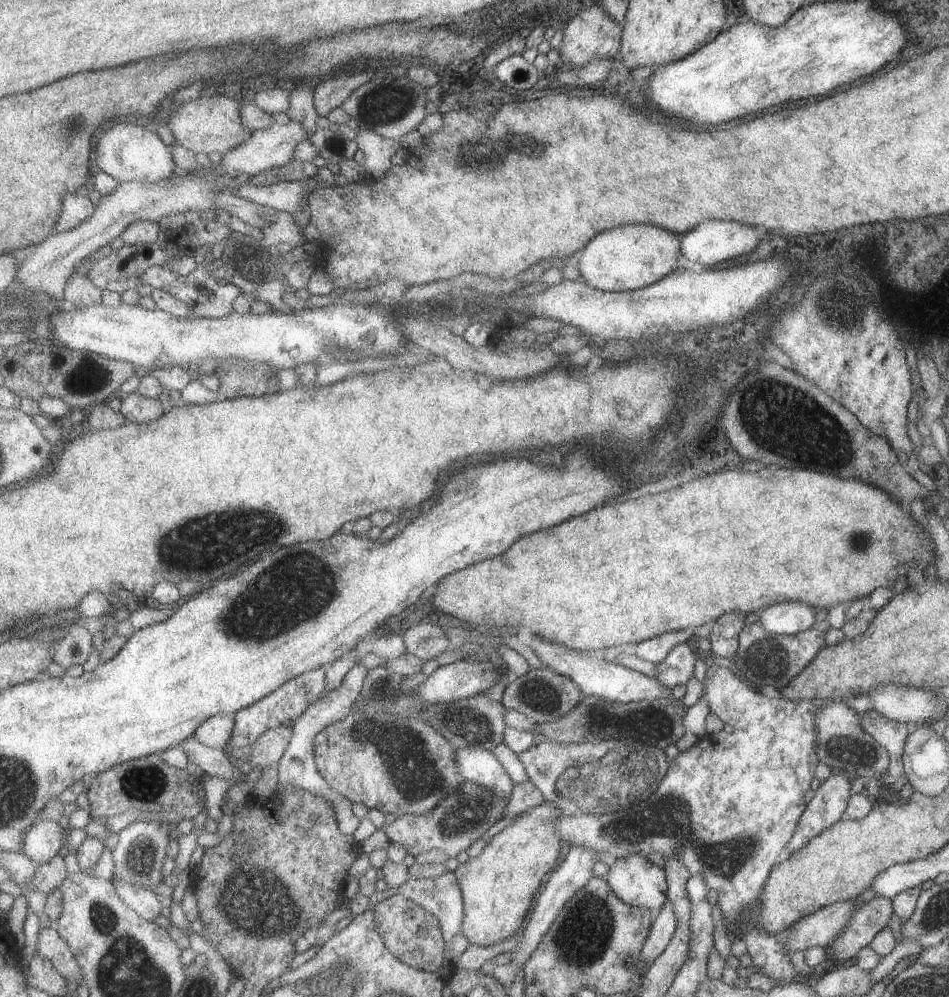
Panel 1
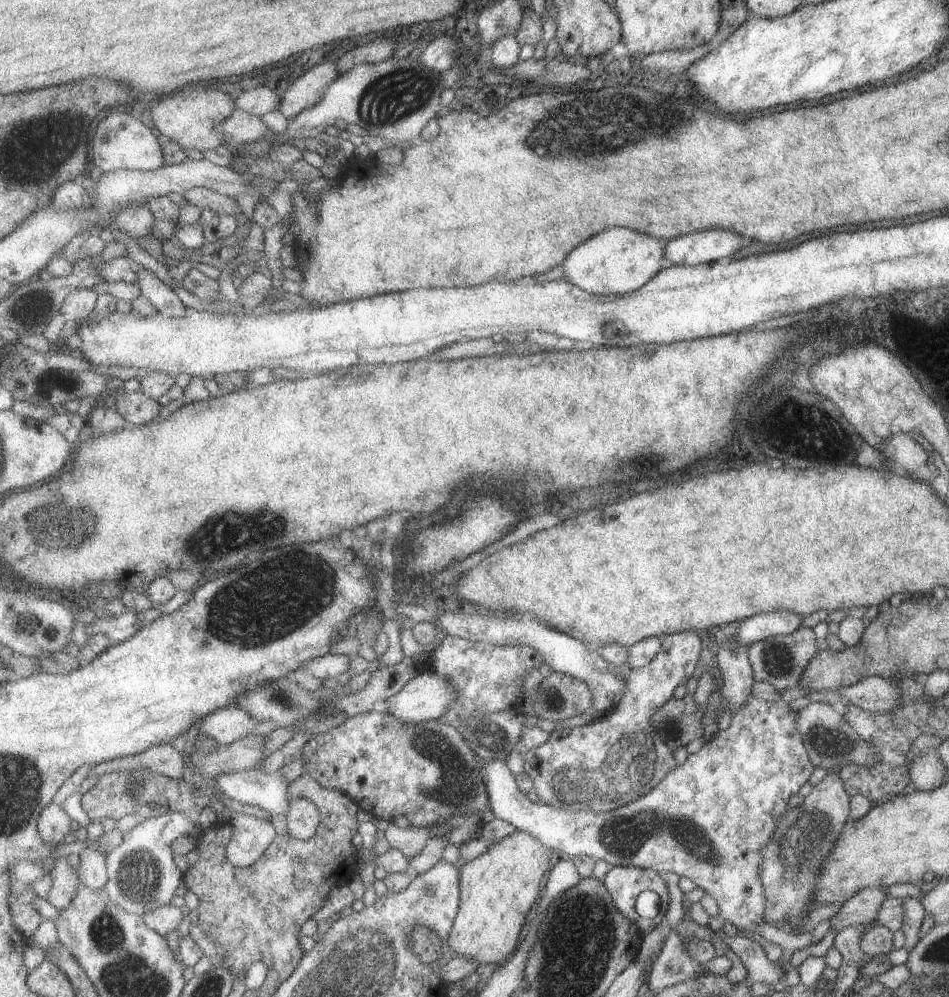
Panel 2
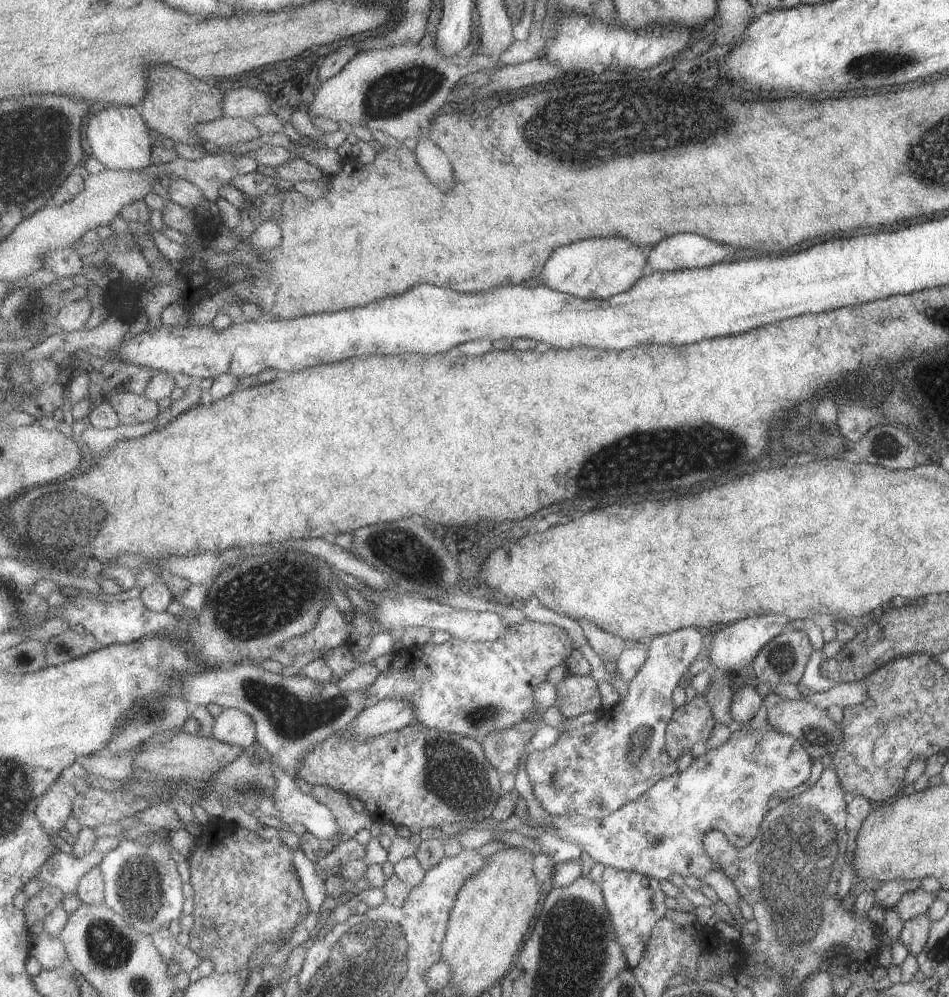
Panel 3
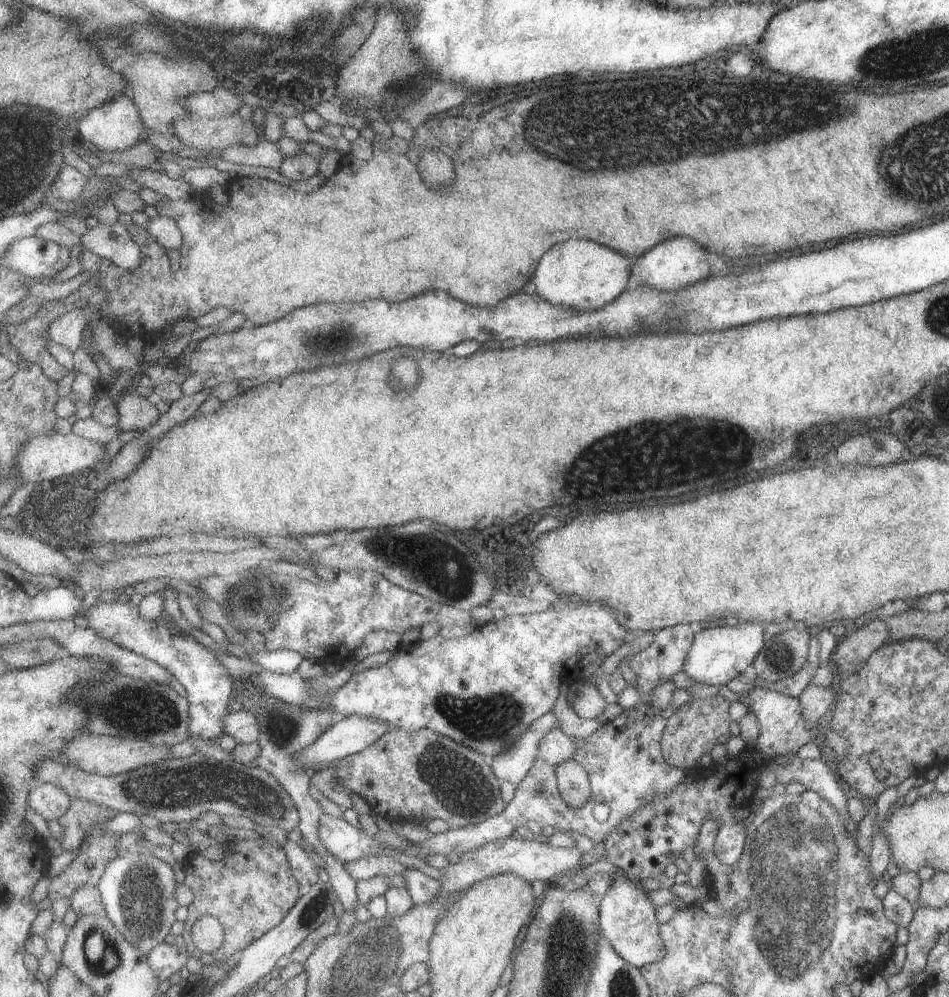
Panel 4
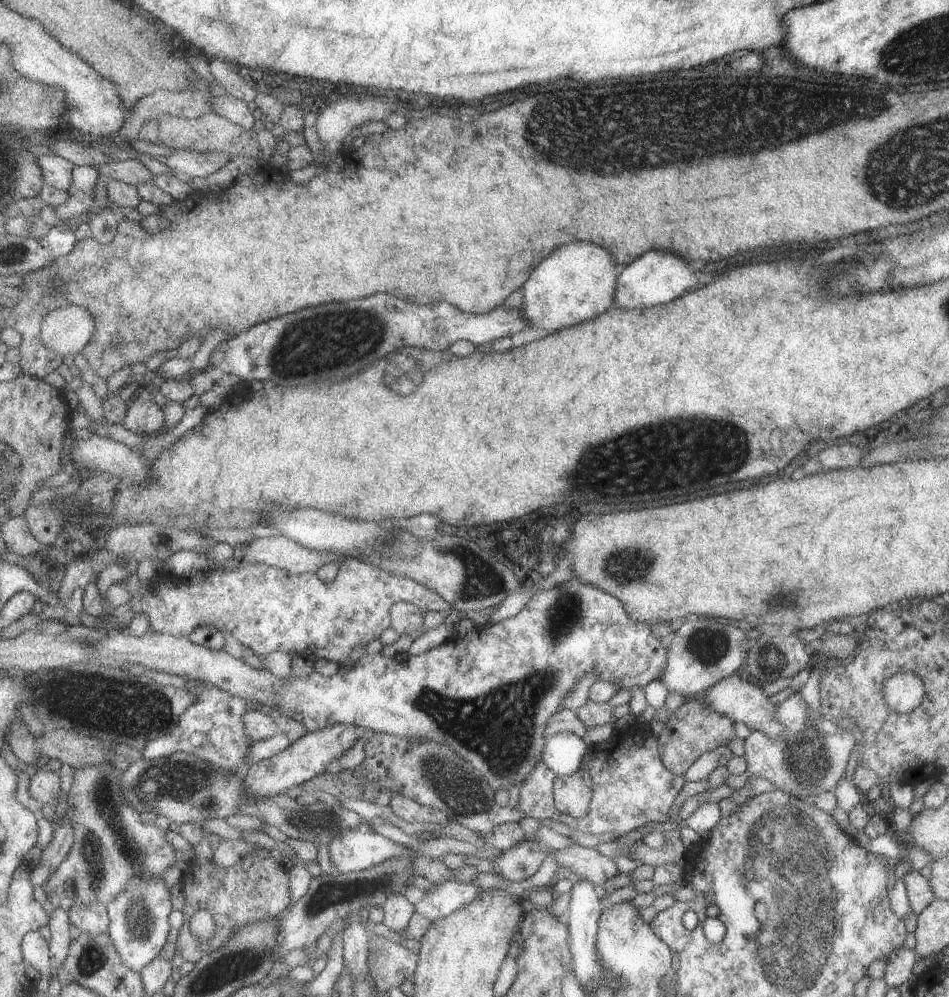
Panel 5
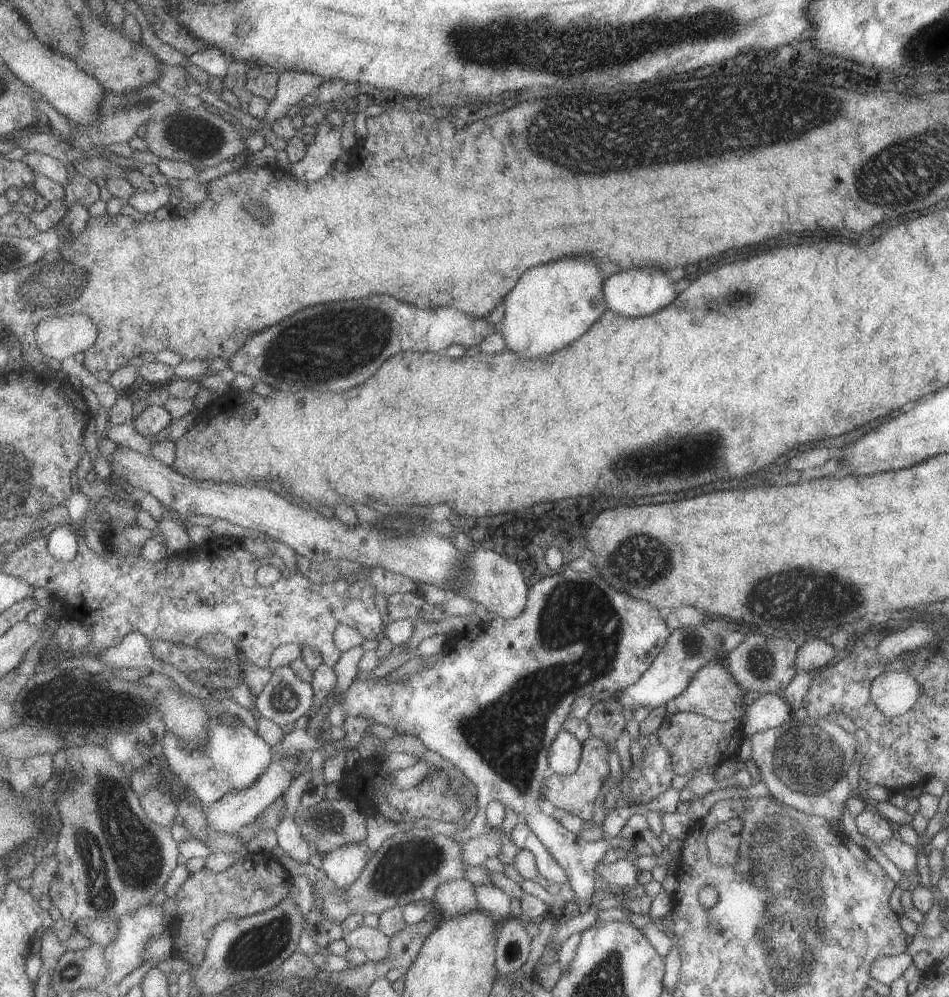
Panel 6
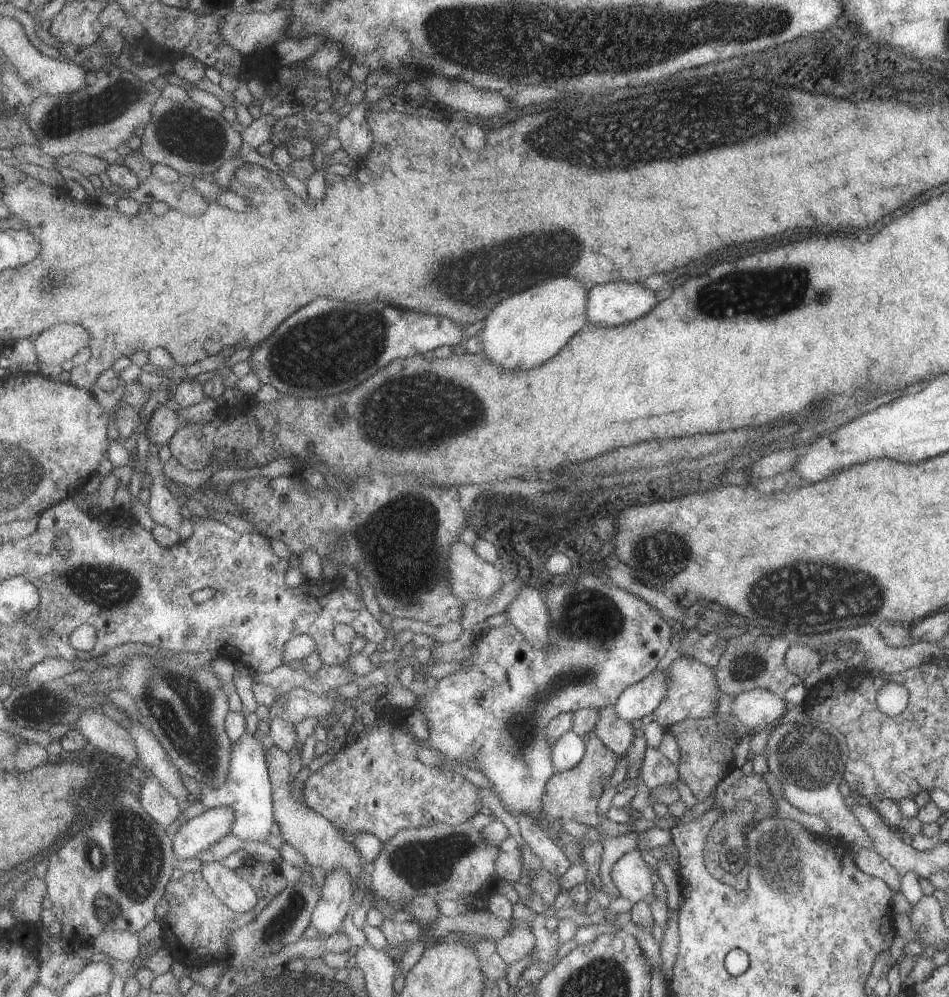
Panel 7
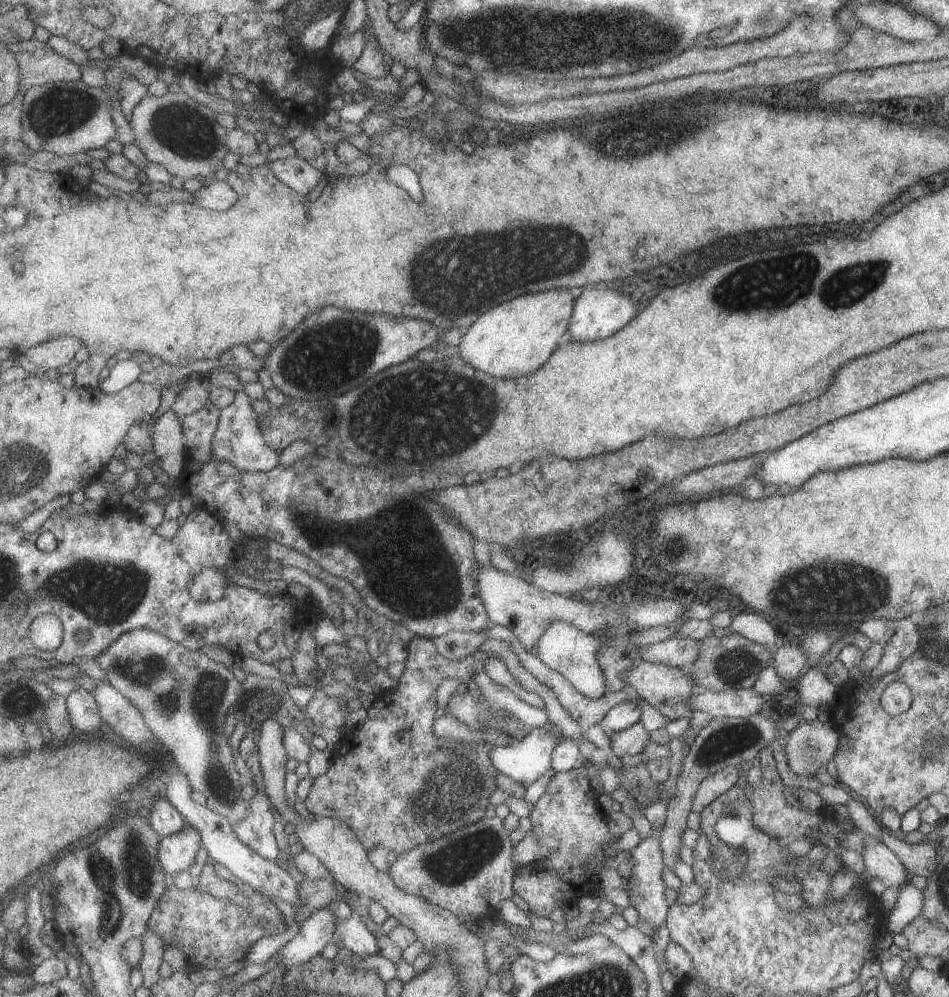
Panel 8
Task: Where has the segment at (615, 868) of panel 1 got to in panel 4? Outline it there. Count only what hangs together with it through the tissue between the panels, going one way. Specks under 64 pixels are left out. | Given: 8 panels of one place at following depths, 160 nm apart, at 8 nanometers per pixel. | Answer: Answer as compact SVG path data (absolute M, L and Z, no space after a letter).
M612 874L612 881L605 894L597 900L598 923L601 934L609 939L613 950L628 963L640 969L645 963L658 961L664 956L664 946L658 935L656 907L652 903L637 879L631 879L625 874Z

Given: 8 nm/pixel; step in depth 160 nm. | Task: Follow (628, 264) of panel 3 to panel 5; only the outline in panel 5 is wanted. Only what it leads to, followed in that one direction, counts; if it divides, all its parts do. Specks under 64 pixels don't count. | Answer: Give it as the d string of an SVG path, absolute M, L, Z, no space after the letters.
M573 242L555 250L539 268L535 268L531 280L523 288L522 308L530 320L530 328L544 328L547 332L568 329L594 319L613 304L616 292L615 264L609 254L589 242Z

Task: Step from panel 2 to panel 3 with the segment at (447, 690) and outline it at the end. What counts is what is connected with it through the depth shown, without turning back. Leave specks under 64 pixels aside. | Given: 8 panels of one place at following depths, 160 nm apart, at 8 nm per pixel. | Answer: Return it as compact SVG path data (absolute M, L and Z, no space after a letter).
M386 698L367 707L349 729L360 739L370 739L415 722L416 706L410 700Z

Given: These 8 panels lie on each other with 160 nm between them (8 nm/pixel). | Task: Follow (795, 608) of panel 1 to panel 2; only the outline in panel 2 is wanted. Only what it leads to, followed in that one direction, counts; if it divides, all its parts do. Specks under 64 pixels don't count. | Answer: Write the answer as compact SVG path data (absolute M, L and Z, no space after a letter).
M786 610L759 613L743 620L733 637L747 647L771 635L791 634L801 627L802 619L802 616Z

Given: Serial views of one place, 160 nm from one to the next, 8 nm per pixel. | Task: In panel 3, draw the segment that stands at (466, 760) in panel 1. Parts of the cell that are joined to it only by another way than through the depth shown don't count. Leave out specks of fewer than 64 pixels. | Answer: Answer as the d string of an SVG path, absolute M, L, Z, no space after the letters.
M749 721L741 723L739 722L739 730L731 731L729 737L723 744L718 747L713 747L707 749L706 752L702 755L692 758L690 765L683 771L677 771L671 776L659 779L653 786L650 786L649 790L645 791L639 798L631 800L630 803L625 803L622 807L619 807L617 811L613 811L610 815L604 816L602 819L588 819L583 815L552 815L549 812L548 814L548 825L538 824L537 820L530 819L534 828L539 828L543 833L553 833L555 836L561 837L563 840L569 841L570 843L575 843L583 847L584 852L586 852L590 858L595 862L602 864L603 866L613 867L619 869L620 871L635 871L636 873L641 873L657 880L670 880L673 875L679 875L682 877L687 877L693 875L695 878L702 880L701 877L705 876L709 870L717 869L719 870L716 862L711 860L710 856L707 856L707 853L704 851L702 840L704 834L711 830L717 829L720 830L725 836L726 839L735 847L741 848L747 846L757 834L758 828L760 827L760 822L763 820L763 817L769 812L767 807L767 800L770 797L775 796L776 793L785 790L791 790L797 785L800 785L805 779L808 778L808 768L811 759L807 752L804 751L802 744L795 740L790 734L785 734L771 728L767 723L765 726L761 726L758 730L751 728Z

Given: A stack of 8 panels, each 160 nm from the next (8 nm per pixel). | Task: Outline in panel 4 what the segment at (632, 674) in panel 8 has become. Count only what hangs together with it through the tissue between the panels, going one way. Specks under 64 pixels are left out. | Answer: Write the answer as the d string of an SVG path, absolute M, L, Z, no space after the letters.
M755 687L748 696L740 701L747 710L753 711L758 722L758 735L755 740L755 748L765 757L785 756L787 753L796 753L803 744L813 741L813 738L820 732L822 722L810 725L802 715L802 708L798 697L788 697L775 691L768 691Z

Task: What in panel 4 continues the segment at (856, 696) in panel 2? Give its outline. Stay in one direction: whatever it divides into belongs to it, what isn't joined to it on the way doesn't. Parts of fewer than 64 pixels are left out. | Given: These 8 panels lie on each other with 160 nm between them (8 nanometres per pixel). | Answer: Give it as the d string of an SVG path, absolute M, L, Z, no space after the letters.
M809 683L798 696L803 718L810 724L823 722L836 704L837 690Z

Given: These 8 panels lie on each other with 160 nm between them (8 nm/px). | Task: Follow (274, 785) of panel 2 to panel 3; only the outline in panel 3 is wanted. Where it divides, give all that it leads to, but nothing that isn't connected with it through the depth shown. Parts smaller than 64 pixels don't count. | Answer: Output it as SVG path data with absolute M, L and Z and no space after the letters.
M282 768L273 772L277 779L274 799L278 818L287 825L304 824L319 841L330 841L340 831L336 816L328 806L320 803L297 786L295 775Z

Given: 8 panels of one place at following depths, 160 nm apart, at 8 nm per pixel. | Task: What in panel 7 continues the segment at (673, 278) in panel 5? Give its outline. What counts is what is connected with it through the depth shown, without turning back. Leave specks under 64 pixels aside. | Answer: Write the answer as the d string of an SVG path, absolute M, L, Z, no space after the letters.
M639 283L597 284L587 292L587 324L619 326L647 315L657 304L657 296Z

